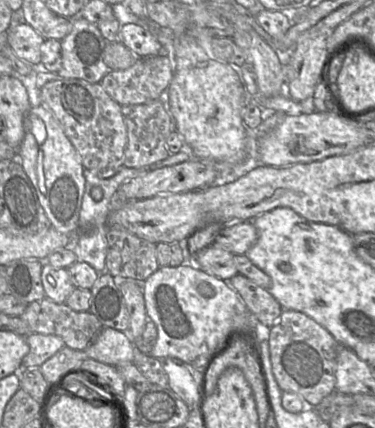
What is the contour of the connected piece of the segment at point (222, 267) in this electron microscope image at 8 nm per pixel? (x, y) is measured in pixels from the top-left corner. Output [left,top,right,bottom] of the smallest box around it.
[194,245,238,280]

